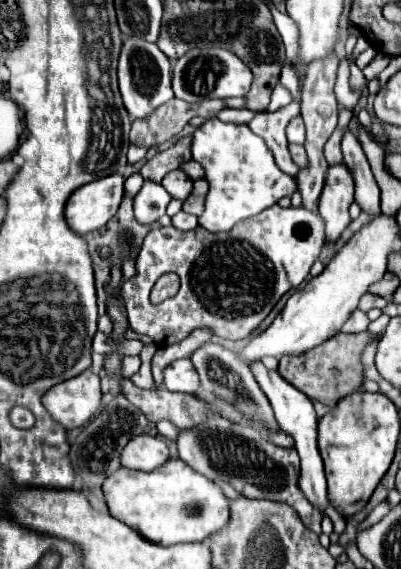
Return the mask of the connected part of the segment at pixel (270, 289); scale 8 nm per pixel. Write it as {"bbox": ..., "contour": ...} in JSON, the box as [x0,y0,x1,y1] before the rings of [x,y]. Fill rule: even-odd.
{"bbox":[120,204,326,346],"contour":[[[274,204],[266,212],[260,212],[258,216],[240,220],[230,232],[208,232],[206,228],[198,226],[190,232],[182,232],[176,228],[152,228],[148,236],[144,238],[142,250],[136,260],[136,274],[122,284],[120,296],[126,306],[126,316],[134,332],[152,338],[152,342],[162,346],[170,346],[186,338],[196,328],[212,328],[216,336],[228,338],[228,340],[240,340],[248,338],[262,320],[270,314],[270,310],[276,306],[276,302],[292,288],[298,288],[304,278],[308,276],[312,264],[320,256],[322,248],[326,244],[326,232],[322,228],[322,218],[308,208],[280,208]],[[174,272],[180,276],[180,290],[170,300],[164,300],[162,304],[150,302],[150,290],[154,282],[166,274]]]}

